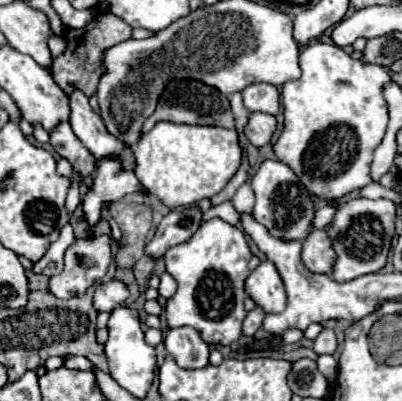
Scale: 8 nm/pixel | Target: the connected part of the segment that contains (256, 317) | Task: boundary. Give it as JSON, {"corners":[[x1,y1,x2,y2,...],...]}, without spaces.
{"corners":[[253,308,251,312,247,312,247,318,243,320,243,336,253,336,259,328,261,328,261,324,263,324,263,310,259,310,259,308]]}

